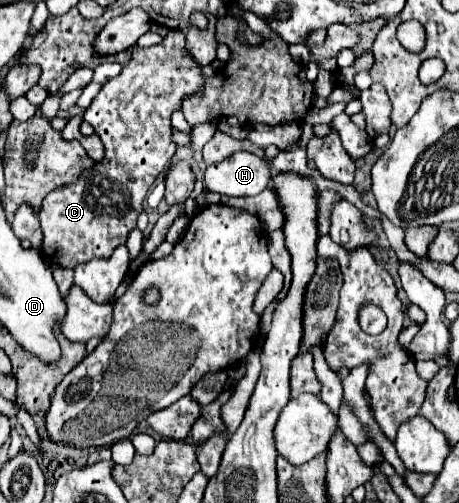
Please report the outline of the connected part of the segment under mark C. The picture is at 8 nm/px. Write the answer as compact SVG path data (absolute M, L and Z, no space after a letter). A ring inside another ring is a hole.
M170 30L162 44L152 48L132 46L132 60L122 66L118 78L106 82L100 94L94 98L90 108L84 112L84 120L94 126L95 132L102 138L106 156L102 162L94 164L90 170L84 170L76 184L64 186L62 190L52 190L40 210L40 224L44 232L44 246L42 254L46 262L58 264L64 268L76 268L78 264L90 262L94 258L110 258L116 246L124 244L128 232L136 228L136 220L144 210L144 200L154 184L156 176L164 170L166 162L174 154L174 142L170 140L170 116L174 110L180 108L182 98L194 94L202 88L202 74L198 64L190 58L184 32Z

